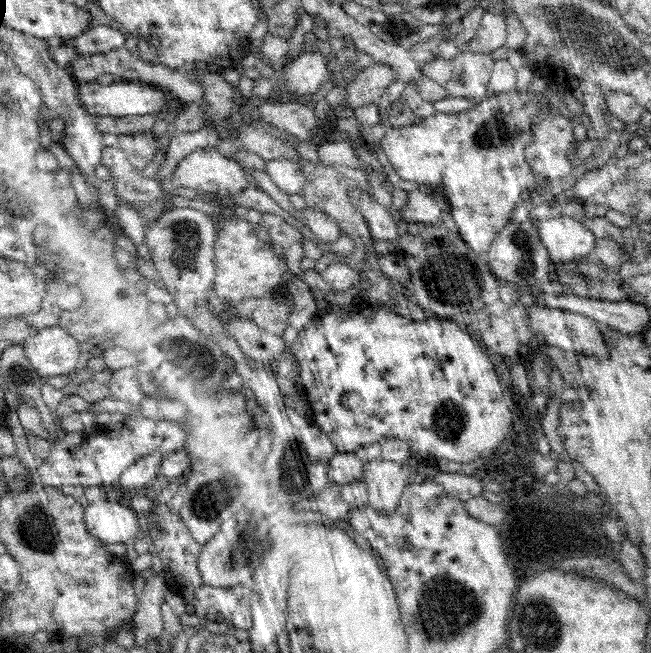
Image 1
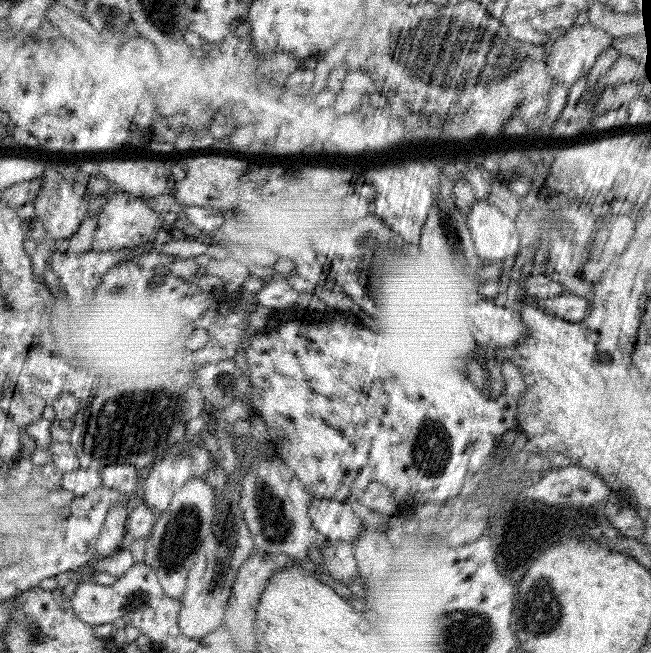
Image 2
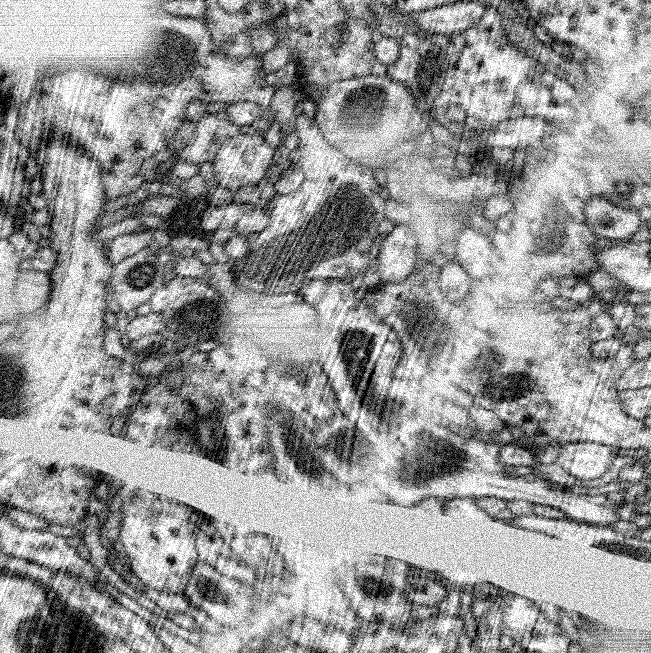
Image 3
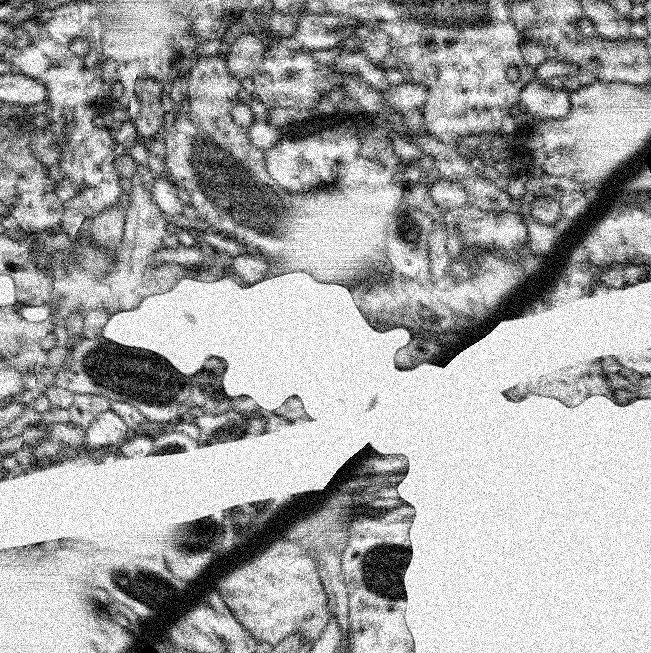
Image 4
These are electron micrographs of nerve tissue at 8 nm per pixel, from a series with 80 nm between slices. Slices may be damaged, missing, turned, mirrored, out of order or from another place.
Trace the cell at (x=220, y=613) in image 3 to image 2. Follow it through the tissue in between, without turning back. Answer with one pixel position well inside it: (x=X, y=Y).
(x=336, y=521)

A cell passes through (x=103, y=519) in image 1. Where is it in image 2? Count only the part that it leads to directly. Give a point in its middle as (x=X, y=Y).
(x=139, y=597)

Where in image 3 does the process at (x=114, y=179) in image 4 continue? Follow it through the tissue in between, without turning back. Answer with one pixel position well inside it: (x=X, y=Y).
(x=473, y=251)

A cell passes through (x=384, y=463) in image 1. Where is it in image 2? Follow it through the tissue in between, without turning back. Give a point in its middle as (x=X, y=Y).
(x=374, y=554)

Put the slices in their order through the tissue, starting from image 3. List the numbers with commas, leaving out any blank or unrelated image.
3, 4, 2, 1

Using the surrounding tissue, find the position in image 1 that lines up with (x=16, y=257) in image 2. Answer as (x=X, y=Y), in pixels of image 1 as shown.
(x=91, y=177)

